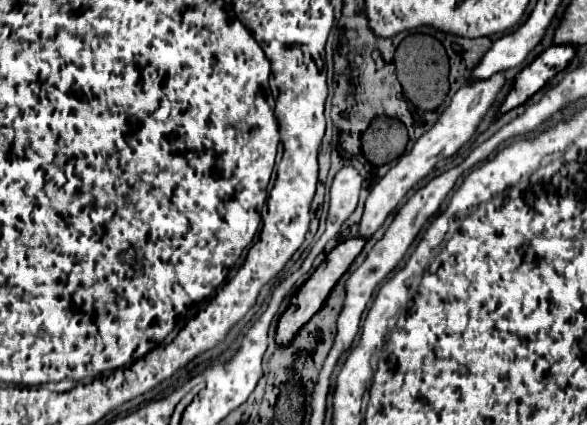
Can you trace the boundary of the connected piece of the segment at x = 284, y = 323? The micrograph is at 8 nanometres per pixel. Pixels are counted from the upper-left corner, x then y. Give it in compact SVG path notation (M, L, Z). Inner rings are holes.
M356 235L356 237L348 239L348 241L342 241L338 247L334 247L334 249L328 253L328 257L322 261L322 265L320 265L320 267L310 275L310 279L296 291L296 295L294 295L288 311L280 317L280 321L278 321L278 333L276 333L276 341L278 341L278 343L282 343L282 345L290 343L290 339L294 337L294 333L296 333L306 321L310 321L310 317L320 309L320 305L322 305L322 303L326 301L326 297L330 295L330 291L332 291L332 287L338 283L338 279L348 271L348 267L350 267L352 261L356 259L356 255L364 249L366 241L368 241L366 237Z

